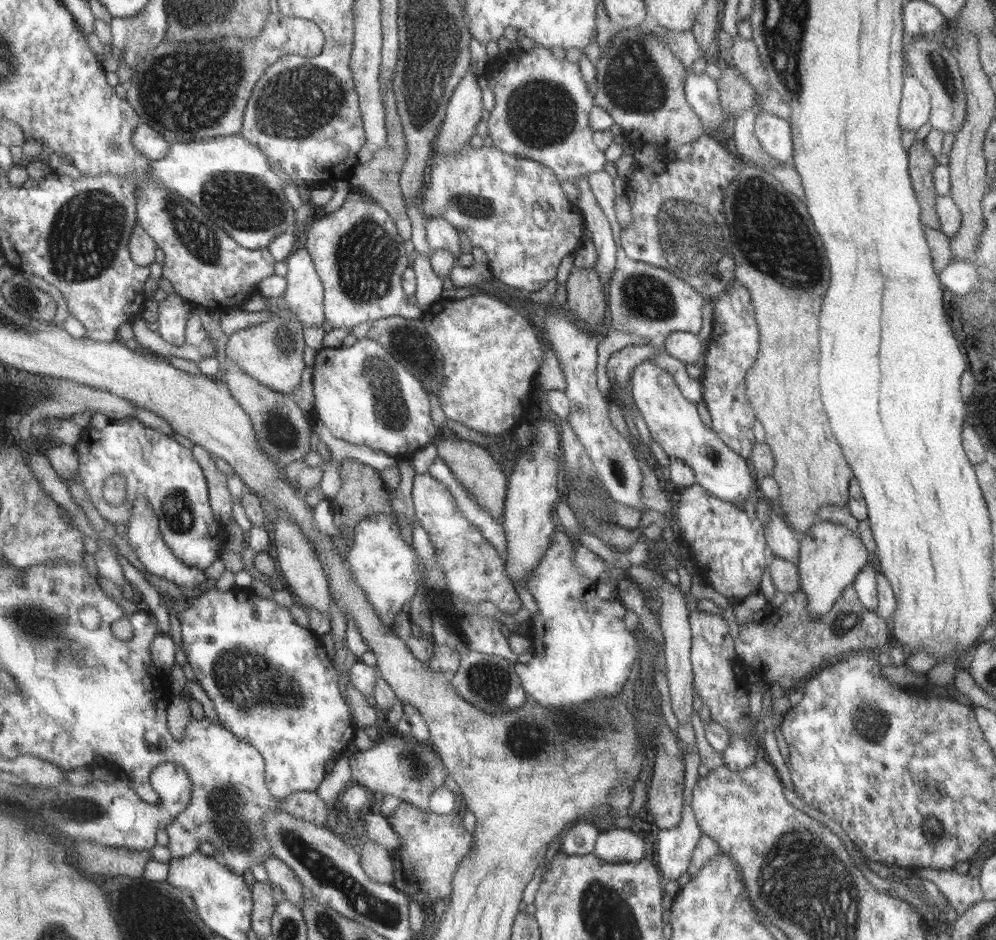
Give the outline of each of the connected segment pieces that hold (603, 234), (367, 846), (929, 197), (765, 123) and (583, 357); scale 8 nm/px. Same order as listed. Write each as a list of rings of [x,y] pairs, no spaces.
[[[579,176],[575,185],[580,191],[578,208],[582,209],[587,230],[592,233],[592,242],[596,247],[596,260],[593,266],[600,273],[600,281],[606,288],[616,270],[617,251],[620,249],[620,245],[616,242],[605,211],[597,203],[597,197],[589,186],[587,176]]]
[[[366,840],[360,848],[362,867],[373,880],[392,884],[395,872],[391,854],[392,851]]]
[[[915,141],[910,147],[910,178],[915,195],[920,201],[921,221],[926,227],[941,231],[940,217],[937,215],[938,192],[933,180],[933,172],[941,160],[932,154],[925,141]]]
[[[758,110],[753,128],[758,142],[772,162],[776,160],[783,166],[791,164],[793,134],[790,134],[790,125],[771,112]]]
[[[551,308],[547,311],[546,315],[541,316],[539,319],[540,325],[545,331],[546,339],[550,346],[556,350],[558,356],[560,356],[562,370],[566,379],[566,390],[564,392],[569,398],[569,419],[570,428],[577,434],[578,440],[585,446],[586,453],[589,454],[590,460],[597,468],[597,474],[600,477],[602,486],[605,487],[606,492],[610,494],[610,497],[614,498],[620,505],[626,505],[638,511],[642,512],[642,515],[649,509],[642,503],[642,466],[636,458],[636,452],[632,450],[632,446],[628,443],[628,440],[614,428],[610,418],[608,417],[608,404],[611,401],[610,397],[606,397],[605,394],[598,390],[596,386],[596,346],[598,346],[598,340],[592,338],[590,334],[578,330],[576,326],[572,326],[564,316],[556,316],[556,314],[549,314],[549,311],[560,311],[560,308]]]

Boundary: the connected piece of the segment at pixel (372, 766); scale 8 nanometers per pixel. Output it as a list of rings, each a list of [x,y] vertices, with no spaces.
[[[392,730],[376,740],[376,744],[366,751],[354,754],[350,757],[352,782],[365,786],[373,793],[380,792],[383,796],[395,796],[404,803],[417,805],[423,812],[429,811],[429,798],[437,788],[445,785],[447,768],[441,756],[428,742],[418,741],[412,735]]]

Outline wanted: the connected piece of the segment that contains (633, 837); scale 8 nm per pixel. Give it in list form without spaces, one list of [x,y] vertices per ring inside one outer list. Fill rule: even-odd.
[[[610,828],[599,833],[592,853],[612,864],[632,863],[646,858],[646,846],[636,832],[626,828]]]

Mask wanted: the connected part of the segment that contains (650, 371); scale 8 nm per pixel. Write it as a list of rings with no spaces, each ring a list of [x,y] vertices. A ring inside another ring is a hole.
[[[643,360],[635,365],[629,382],[631,394],[638,410],[656,441],[671,459],[682,460],[694,473],[695,480],[714,497],[731,504],[742,504],[754,492],[754,478],[741,454],[734,452],[725,442],[706,429],[693,401],[681,392],[673,373],[661,369],[654,361]]]

